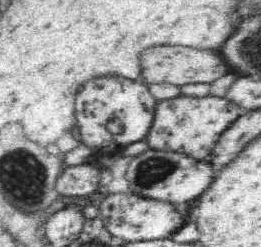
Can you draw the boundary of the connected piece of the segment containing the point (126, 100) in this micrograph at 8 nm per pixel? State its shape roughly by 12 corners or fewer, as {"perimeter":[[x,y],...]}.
{"perimeter":[[139,82],[85,85],[79,142],[96,157],[149,133],[158,99]]}

